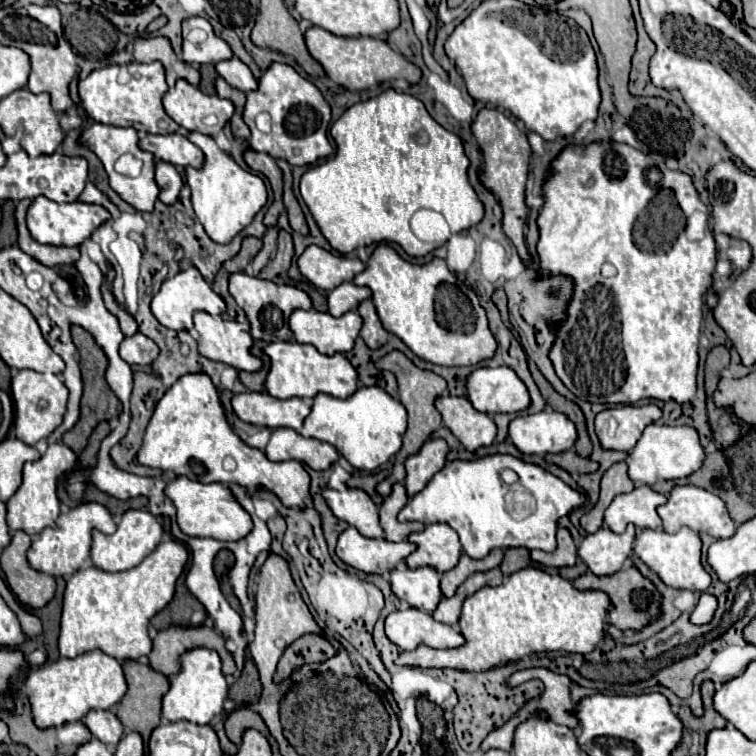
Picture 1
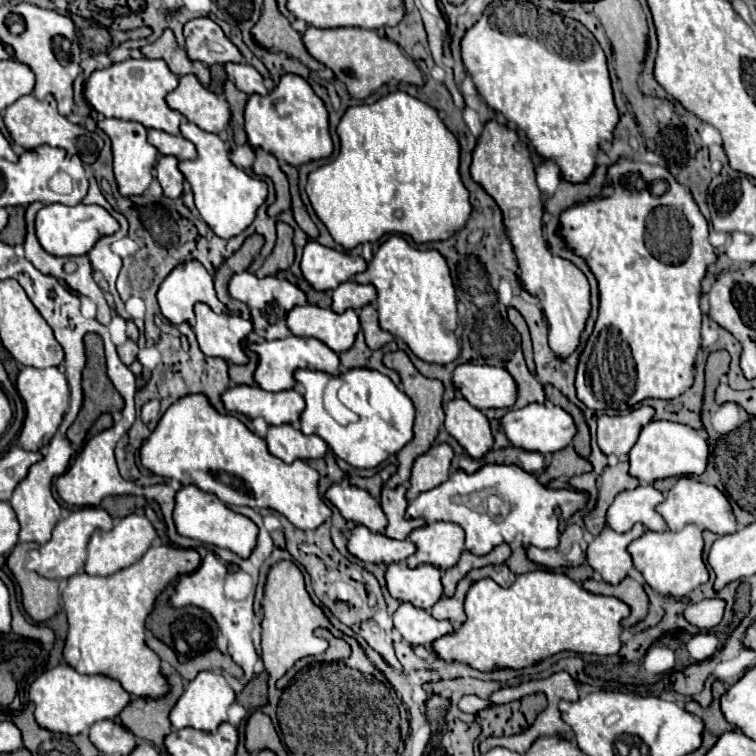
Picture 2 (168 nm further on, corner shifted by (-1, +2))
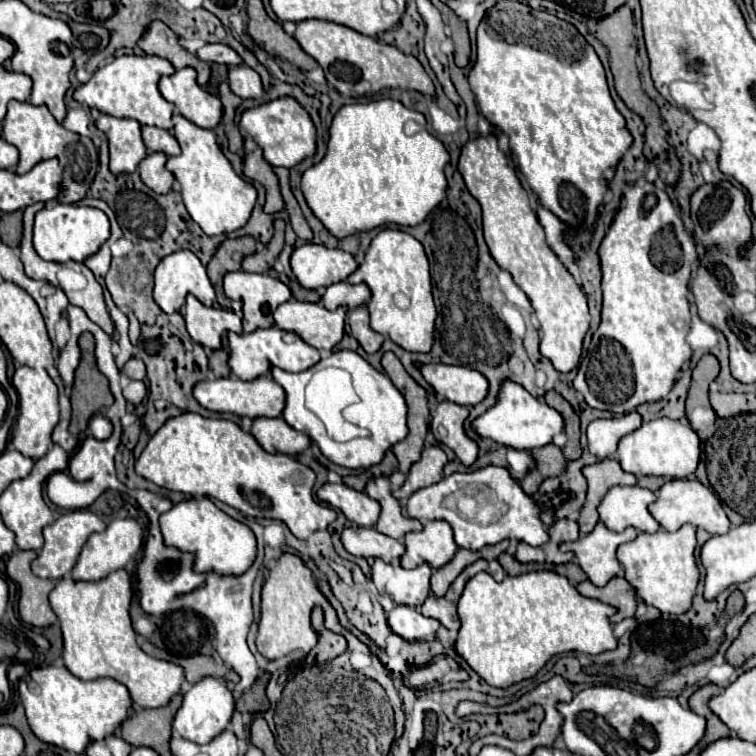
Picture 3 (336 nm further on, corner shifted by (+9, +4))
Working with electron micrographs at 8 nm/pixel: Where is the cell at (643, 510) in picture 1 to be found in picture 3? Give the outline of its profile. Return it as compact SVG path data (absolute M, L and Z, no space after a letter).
M614 486L600 502L600 522L612 530L622 532L634 526L640 532L656 532L660 524L648 512L648 504L656 500L656 494L640 486Z

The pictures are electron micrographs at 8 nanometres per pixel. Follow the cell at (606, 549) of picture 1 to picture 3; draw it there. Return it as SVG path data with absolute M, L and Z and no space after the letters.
M602 522L596 528L572 542L572 552L578 558L578 564L588 574L590 582L596 586L606 586L610 578L614 578L622 566L616 558L616 548L622 542L630 542L636 538L634 528L626 528L624 532L612 532Z

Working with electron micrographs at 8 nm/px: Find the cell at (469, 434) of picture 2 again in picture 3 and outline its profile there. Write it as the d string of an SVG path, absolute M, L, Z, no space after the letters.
M440 402L436 408L436 414L432 418L432 434L434 438L452 448L458 460L464 466L470 466L478 456L478 444L466 436L464 432L464 420L468 418L468 408L460 406L456 402Z

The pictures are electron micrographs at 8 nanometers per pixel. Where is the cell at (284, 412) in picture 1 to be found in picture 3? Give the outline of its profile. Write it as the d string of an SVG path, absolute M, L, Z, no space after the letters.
M260 376L258 380L238 380L238 378L216 378L216 380L204 380L194 386L194 396L196 400L212 410L212 412L230 412L238 416L248 416L248 418L278 418L284 412L286 406L286 392L284 388L274 382L272 376Z

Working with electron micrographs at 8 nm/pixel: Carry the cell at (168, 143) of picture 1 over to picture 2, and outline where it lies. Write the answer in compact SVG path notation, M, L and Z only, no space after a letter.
M148 130L148 142L156 146L160 154L170 154L170 156L176 156L178 160L196 158L194 144L182 136L172 136L162 130Z

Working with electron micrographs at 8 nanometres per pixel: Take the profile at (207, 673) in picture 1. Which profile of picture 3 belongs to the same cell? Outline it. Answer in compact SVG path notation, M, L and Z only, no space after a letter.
M206 676L184 694L182 706L178 708L178 712L172 720L172 730L186 740L192 740L196 744L206 744L228 726L232 712L234 712L232 692L226 688L226 684L222 680Z

